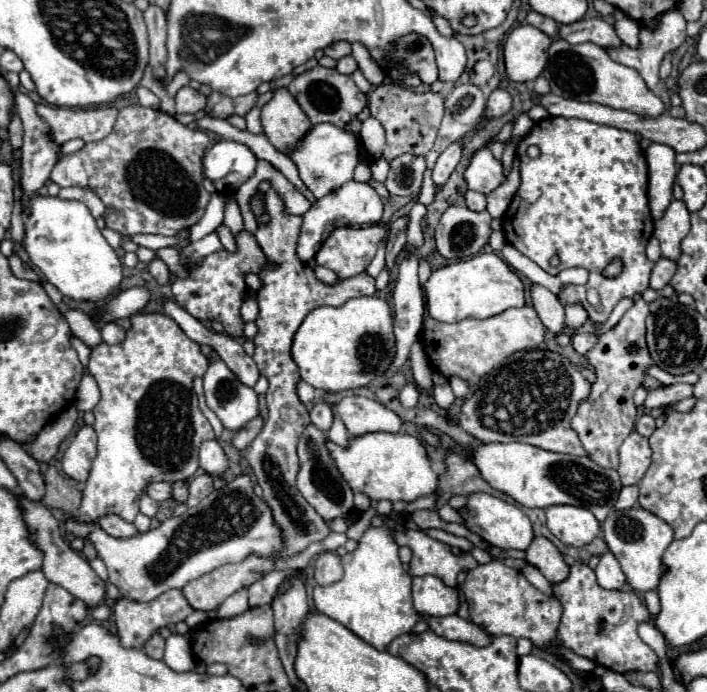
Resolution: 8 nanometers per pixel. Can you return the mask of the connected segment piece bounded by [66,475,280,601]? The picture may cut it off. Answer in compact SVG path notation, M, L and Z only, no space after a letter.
M246 475L236 477L220 491L212 491L180 517L170 517L162 521L160 527L132 539L116 539L96 523L84 525L76 519L66 521L66 529L94 543L100 559L108 567L108 581L120 589L124 599L132 601L152 601L168 589L180 589L184 583L226 563L238 563L250 553L276 555L276 551L280 551L280 531L276 531L276 523L272 523L272 511L254 495Z

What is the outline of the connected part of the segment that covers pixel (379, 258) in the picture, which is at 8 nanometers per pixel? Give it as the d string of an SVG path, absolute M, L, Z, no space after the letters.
M380 243L380 249L376 251L374 259L370 261L370 265L366 267L366 275L370 277L378 277L378 273L384 269L384 243Z

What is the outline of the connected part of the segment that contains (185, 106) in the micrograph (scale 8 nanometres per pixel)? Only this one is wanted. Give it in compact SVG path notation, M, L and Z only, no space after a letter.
M182 87L176 93L174 99L176 99L176 111L178 113L194 115L194 113L198 113L198 111L202 111L206 107L206 97L200 91L192 89L192 87Z

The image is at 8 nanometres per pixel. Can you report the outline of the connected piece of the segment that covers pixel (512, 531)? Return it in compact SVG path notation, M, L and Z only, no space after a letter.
M472 493L468 495L468 503L464 509L460 509L460 515L466 519L466 527L480 535L484 541L488 541L490 545L496 545L500 549L518 549L518 551L526 551L528 545L534 539L532 533L532 523L530 519L512 503L492 497L488 493Z

